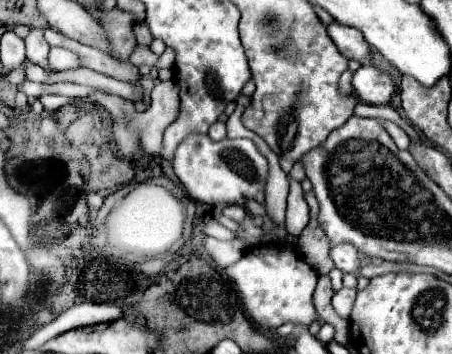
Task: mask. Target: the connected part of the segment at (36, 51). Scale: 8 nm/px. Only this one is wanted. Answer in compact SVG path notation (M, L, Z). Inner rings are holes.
M31 29L29 37L25 39L27 45L27 59L37 63L39 67L43 67L47 73L53 73L51 65L49 65L49 45L43 39L43 31L41 29Z

